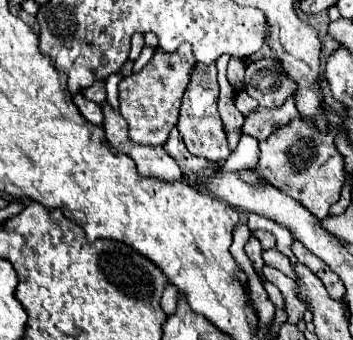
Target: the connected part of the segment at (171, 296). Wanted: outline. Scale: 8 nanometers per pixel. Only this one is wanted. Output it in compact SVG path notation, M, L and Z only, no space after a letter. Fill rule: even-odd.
M168 283L165 287L165 290L159 302L161 308L163 309L164 313L167 316L175 313L177 300L178 300L177 289L172 284Z

